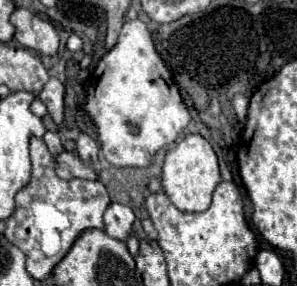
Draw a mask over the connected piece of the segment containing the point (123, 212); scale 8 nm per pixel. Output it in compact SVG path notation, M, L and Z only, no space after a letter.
M112 203L104 213L104 231L118 241L124 243L128 241L130 233L134 233L132 225L134 225L134 211L128 205Z

